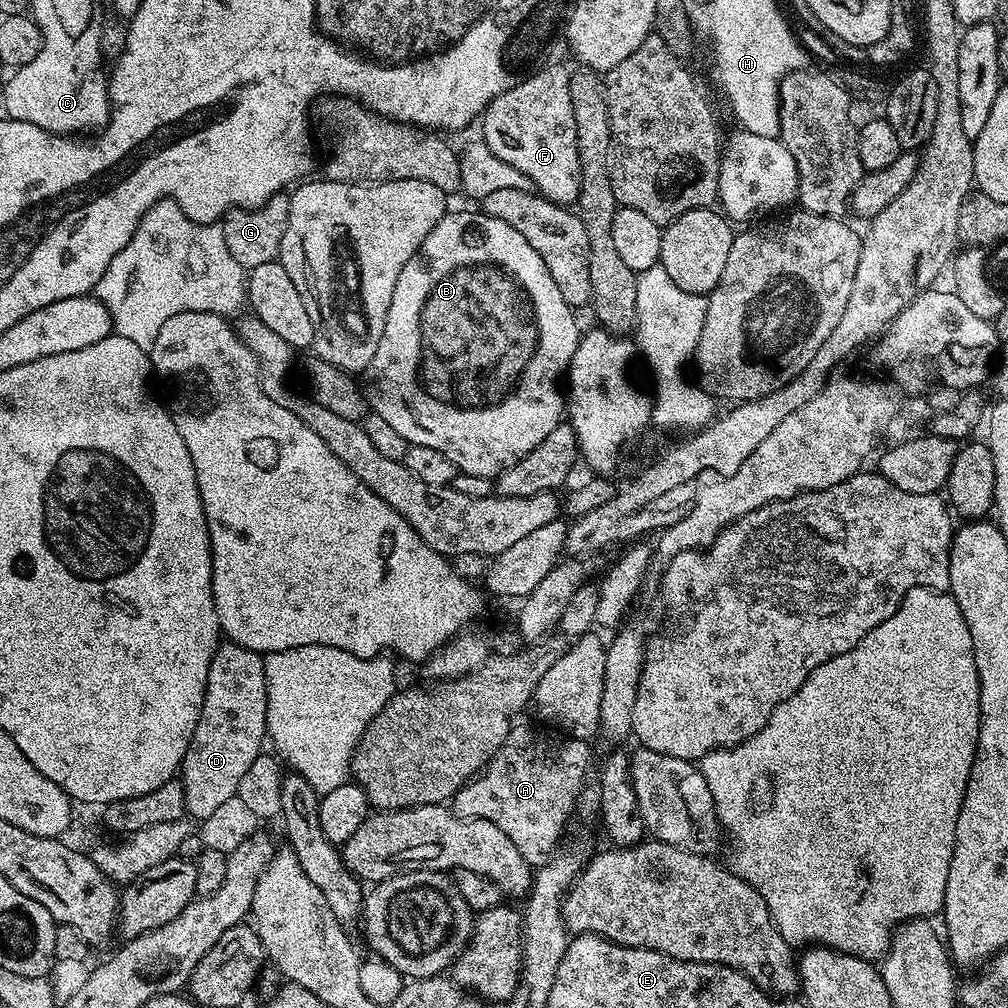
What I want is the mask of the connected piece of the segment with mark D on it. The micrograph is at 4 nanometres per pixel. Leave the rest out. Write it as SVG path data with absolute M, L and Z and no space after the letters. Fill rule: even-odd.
M221 642L216 646L216 653L210 662L210 674L206 678L206 694L204 695L204 705L202 706L202 714L198 726L194 730L194 734L190 738L190 746L184 755L184 761L180 764L178 779L180 785L184 787L184 811L193 821L201 822L212 815L222 802L226 802L231 796L237 795L240 790L242 777L246 774L246 770L250 770L250 766L254 766L254 762L262 755L263 744L266 744L266 674L264 673L264 656L261 653L250 650L246 646L238 646L231 642Z

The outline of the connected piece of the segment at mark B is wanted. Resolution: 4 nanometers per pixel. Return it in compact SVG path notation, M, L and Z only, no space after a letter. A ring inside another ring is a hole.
M482 210L445 211L444 216L430 230L430 234L426 234L420 251L412 255L410 262L402 266L402 274L398 274L378 346L362 373L366 381L363 390L368 397L369 409L382 414L382 418L386 418L386 422L390 422L390 426L394 426L394 430L398 430L398 434L402 434L402 438L406 438L409 444L442 450L442 454L446 454L446 458L454 462L457 470L466 474L495 478L514 467L522 458L526 458L530 450L545 443L549 439L547 436L559 426L560 420L562 424L566 400L562 395L561 385L560 388L556 385L556 379L565 375L582 335L582 328L576 325L576 316L577 313L566 302L566 298L562 298L558 286L554 286L554 278L550 278L550 270L546 270L546 262L542 262L538 250L534 250L534 246L530 246L530 242L526 242L526 238L522 238L522 234L514 230L514 226L506 226L502 218L488 216Z

